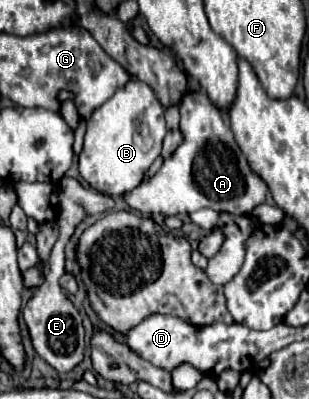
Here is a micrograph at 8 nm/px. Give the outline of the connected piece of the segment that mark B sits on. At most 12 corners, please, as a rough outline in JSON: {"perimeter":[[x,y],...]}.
{"perimeter":[[131,79],[87,121],[79,173],[133,191],[167,133],[153,89]]}

